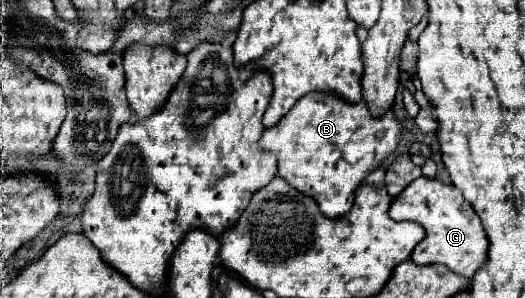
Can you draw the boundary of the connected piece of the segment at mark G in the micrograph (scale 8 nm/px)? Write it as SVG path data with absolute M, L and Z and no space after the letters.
M421 176L415 182L411 182L411 186L407 186L403 194L399 194L391 202L389 216L397 222L401 220L419 222L427 230L427 236L423 238L423 242L419 242L419 246L411 254L411 260L417 264L445 264L457 274L473 278L479 266L483 266L483 262L487 260L489 240L479 222L479 216L475 214L475 210L471 210L471 204L453 184Z

